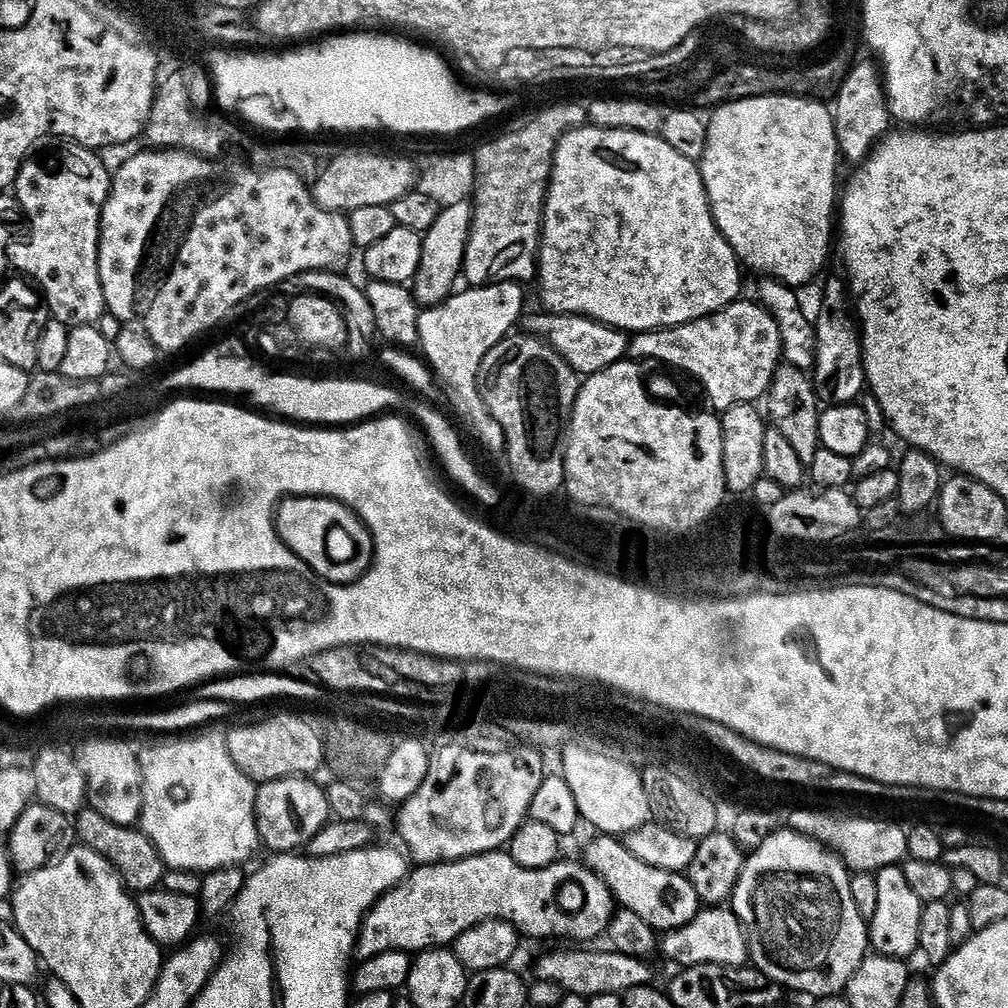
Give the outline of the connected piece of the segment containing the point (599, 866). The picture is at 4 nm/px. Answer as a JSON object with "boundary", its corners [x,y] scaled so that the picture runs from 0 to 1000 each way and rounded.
{"boundary":[[[591,827],[588,830],[588,833],[579,841],[578,856],[606,883],[608,894],[615,901],[629,903],[629,907],[633,907],[633,911],[637,911],[637,915],[641,915],[655,927],[668,925],[670,921],[676,921],[695,905],[696,898],[692,891],[692,883],[688,883],[688,879],[679,865],[666,865],[665,863],[642,858],[641,855],[637,855],[636,852],[630,850],[619,836],[609,828]]]}

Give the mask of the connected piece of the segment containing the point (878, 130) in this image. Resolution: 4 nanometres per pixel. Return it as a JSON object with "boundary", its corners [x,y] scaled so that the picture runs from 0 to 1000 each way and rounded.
{"boundary":[[[846,63],[841,76],[835,81],[833,92],[827,100],[829,117],[829,143],[833,146],[833,154],[845,165],[852,165],[865,154],[870,143],[882,134],[883,112],[881,96],[877,94],[877,81],[872,66],[865,63]]]}

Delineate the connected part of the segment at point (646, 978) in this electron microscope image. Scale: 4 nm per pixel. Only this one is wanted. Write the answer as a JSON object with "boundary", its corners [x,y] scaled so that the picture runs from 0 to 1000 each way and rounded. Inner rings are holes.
{"boundary":[[[563,938],[557,944],[544,944],[532,956],[531,971],[542,974],[554,974],[562,986],[573,986],[574,988],[592,988],[593,986],[618,986],[621,982],[629,982],[629,978],[641,978],[647,976],[647,960],[642,956],[642,951],[635,948],[622,948],[610,942],[603,944],[582,944],[579,938]]]}

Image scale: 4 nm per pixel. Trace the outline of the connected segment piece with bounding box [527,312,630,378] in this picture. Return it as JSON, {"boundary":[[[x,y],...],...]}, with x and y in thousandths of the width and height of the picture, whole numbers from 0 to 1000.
{"boundary":[[[548,310],[544,313],[543,316],[540,315],[535,320],[526,320],[523,328],[529,333],[543,337],[548,342],[548,346],[568,367],[575,370],[576,374],[582,375],[593,371],[624,352],[624,330],[617,329],[614,325],[606,325],[604,321],[586,317],[584,313],[573,313],[570,310]]]}

